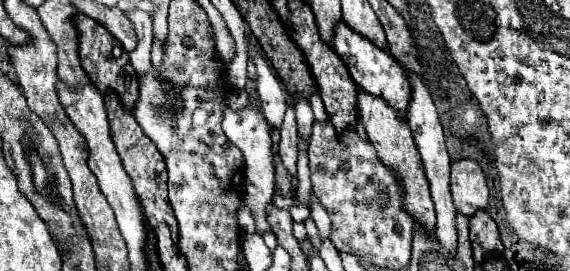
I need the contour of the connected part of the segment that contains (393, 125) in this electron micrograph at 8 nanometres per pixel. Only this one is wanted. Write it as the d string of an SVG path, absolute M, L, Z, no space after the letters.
M357 87L357 107L365 133L369 141L375 145L379 159L399 175L405 187L405 209L413 215L417 223L425 225L429 233L435 231L435 211L429 195L429 183L423 171L423 161L419 159L419 151L415 151L415 141L411 139L411 127L407 127L407 119L401 113L397 113L389 103L383 103L379 95L367 95L361 87Z

